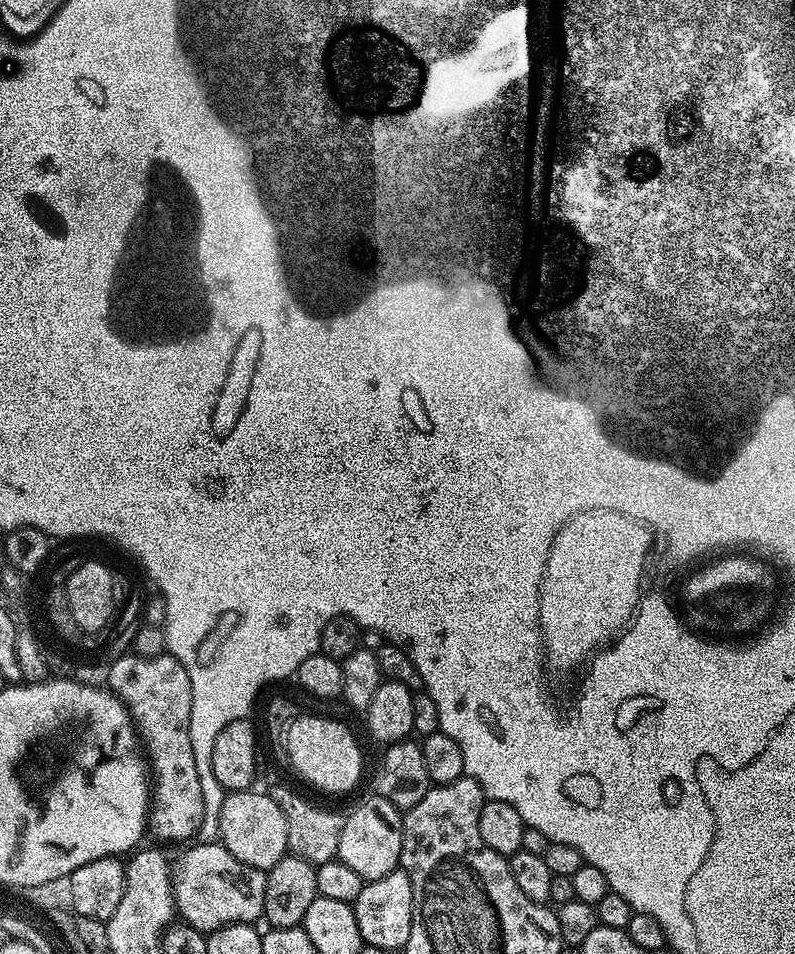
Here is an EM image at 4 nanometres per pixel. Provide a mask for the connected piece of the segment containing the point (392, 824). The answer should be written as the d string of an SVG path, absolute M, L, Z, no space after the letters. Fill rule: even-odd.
M369 795L369 800L364 800L352 813L344 816L342 826L342 838L338 838L337 857L350 870L355 870L364 881L377 880L386 874L397 871L402 854L402 830L404 829L404 818L401 809L395 808L389 800L381 796Z

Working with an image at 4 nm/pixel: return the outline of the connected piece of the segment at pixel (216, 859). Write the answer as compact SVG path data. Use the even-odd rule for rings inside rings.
M196 842L188 847L192 846L181 854L180 861L175 861L172 873L179 919L205 934L228 924L255 925L256 919L259 921L264 915L267 875L256 868L245 868L219 842Z

